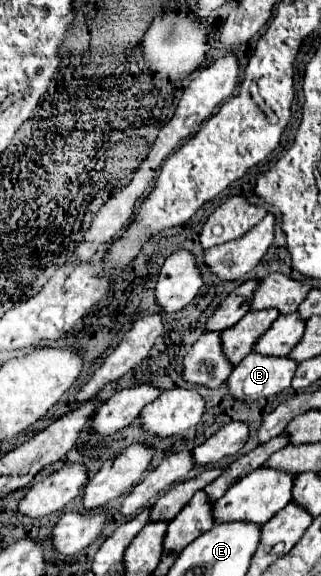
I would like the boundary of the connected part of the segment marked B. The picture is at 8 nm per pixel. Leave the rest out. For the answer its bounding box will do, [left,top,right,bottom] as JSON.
[227,353,297,399]

